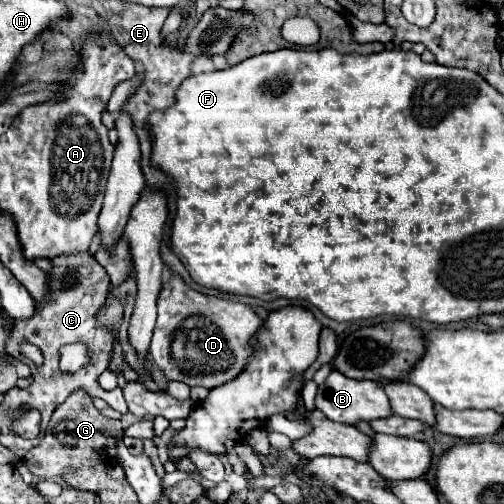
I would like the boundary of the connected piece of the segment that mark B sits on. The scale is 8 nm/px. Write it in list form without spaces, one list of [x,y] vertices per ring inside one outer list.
[[[331,371],[331,375],[327,377],[327,381],[319,387],[317,397],[315,397],[315,405],[331,421],[347,423],[347,425],[357,425],[359,421],[367,421],[369,423],[373,419],[383,419],[383,417],[393,415],[389,399],[385,395],[385,389],[379,383],[349,379],[343,373],[339,373],[339,371]]]

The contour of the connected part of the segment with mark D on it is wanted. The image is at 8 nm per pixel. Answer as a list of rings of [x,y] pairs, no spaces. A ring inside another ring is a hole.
[[[177,275],[163,285],[159,293],[159,315],[153,329],[153,359],[169,381],[181,381],[189,387],[215,389],[233,381],[255,355],[251,339],[263,327],[261,317],[243,303],[219,297],[207,297],[189,289]]]

